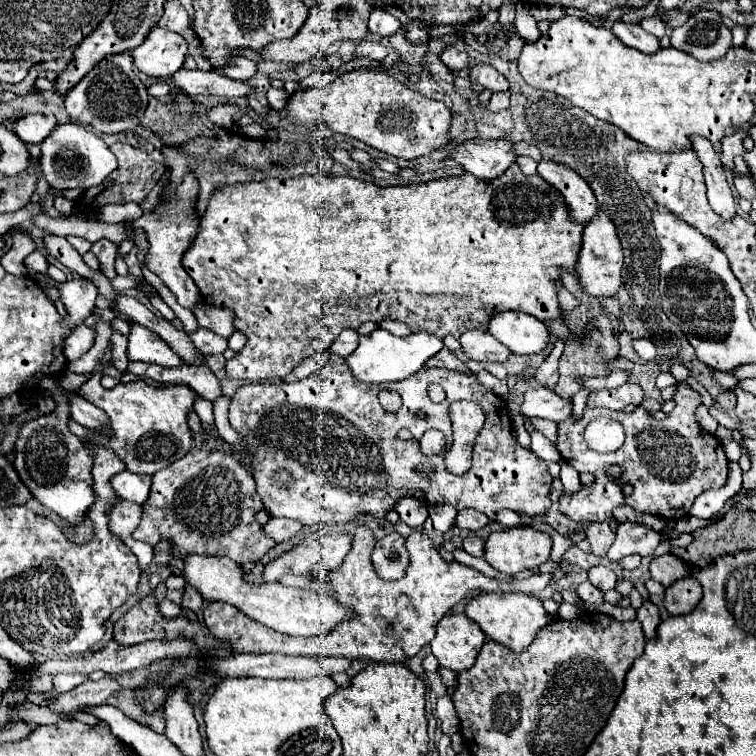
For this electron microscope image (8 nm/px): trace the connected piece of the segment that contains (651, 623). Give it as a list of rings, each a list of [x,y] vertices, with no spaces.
[[[644,601],[644,605],[636,611],[636,621],[642,625],[646,639],[652,639],[656,635],[656,627],[660,623],[658,607],[652,601]]]

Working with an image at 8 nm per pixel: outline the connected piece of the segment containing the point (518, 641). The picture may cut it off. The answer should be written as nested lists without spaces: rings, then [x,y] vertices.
[[[480,593],[480,595],[472,597],[470,603],[466,605],[466,615],[482,629],[482,633],[486,637],[490,637],[492,641],[496,641],[516,653],[526,649],[534,641],[534,635],[552,621],[552,617],[544,609],[542,601],[534,595],[524,595],[524,593],[504,593],[504,595]]]

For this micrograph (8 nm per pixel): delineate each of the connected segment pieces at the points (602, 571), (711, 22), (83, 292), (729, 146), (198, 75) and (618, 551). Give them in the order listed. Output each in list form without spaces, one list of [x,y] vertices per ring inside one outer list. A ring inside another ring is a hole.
[[[598,565],[598,567],[590,567],[588,569],[588,581],[598,587],[600,591],[608,591],[608,589],[614,589],[616,585],[616,575],[610,567],[604,567],[604,565]]]
[[[704,9],[672,31],[672,47],[694,55],[700,61],[712,61],[724,57],[732,45],[730,29],[722,23],[720,13]]]
[[[46,277],[46,281],[60,289],[62,303],[66,305],[66,309],[70,313],[64,319],[64,325],[68,325],[70,329],[78,327],[82,323],[82,319],[86,319],[92,313],[92,309],[94,309],[94,299],[98,295],[98,289],[94,287],[94,283],[90,279],[82,279],[82,277],[66,281],[62,285],[52,281],[50,277]]]
[[[742,127],[742,129],[738,129],[736,133],[724,137],[724,139],[722,139],[722,153],[720,153],[720,157],[726,157],[726,159],[730,161],[730,159],[734,159],[734,157],[738,157],[738,155],[744,155],[742,139],[744,139],[746,135],[748,135],[748,129]]]
[[[180,69],[172,75],[172,81],[178,89],[182,89],[188,97],[194,95],[220,95],[220,97],[248,97],[252,95],[256,89],[252,85],[248,85],[246,81],[236,81],[230,79],[226,75],[222,75],[220,71],[212,69],[212,71],[188,71],[188,69]]]
[[[620,523],[616,529],[616,539],[608,551],[610,561],[620,561],[626,555],[638,553],[642,557],[648,557],[654,553],[654,549],[660,543],[660,533],[638,525],[638,523]]]

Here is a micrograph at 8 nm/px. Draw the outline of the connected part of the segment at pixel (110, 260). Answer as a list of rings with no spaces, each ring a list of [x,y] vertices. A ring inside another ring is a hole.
[[[100,239],[96,243],[92,243],[92,253],[100,259],[100,265],[102,265],[102,271],[108,279],[114,279],[116,277],[116,271],[114,271],[114,259],[118,255],[118,245],[112,243],[110,239]]]

